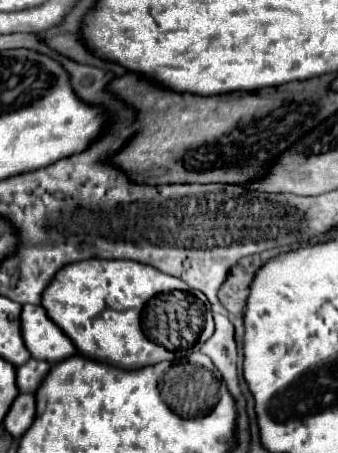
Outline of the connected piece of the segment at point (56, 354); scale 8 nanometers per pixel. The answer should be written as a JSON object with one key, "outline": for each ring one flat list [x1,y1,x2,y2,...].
{"outline":[[42,305,22,307,22,337,34,359,58,363,70,353,76,353,74,343,62,333,62,329,46,315]]}

